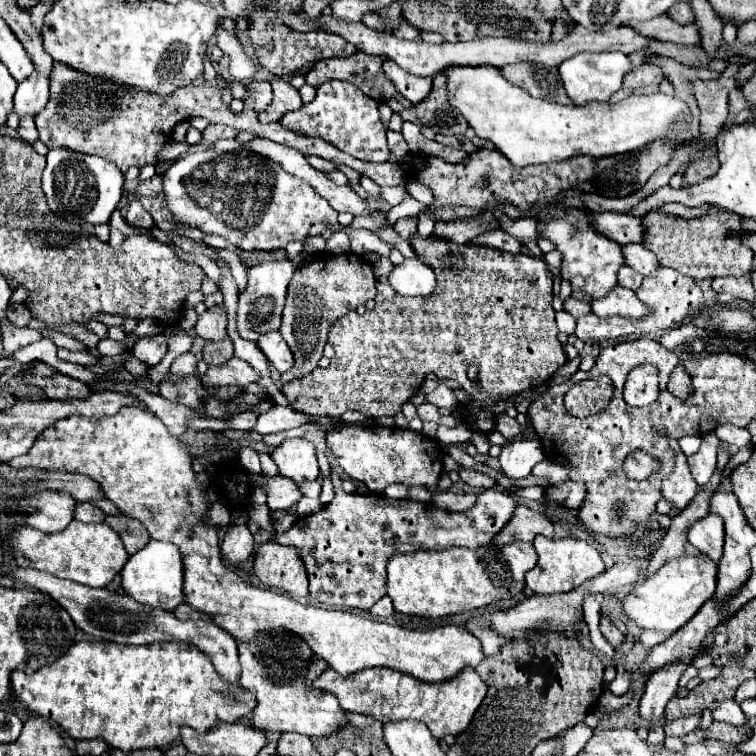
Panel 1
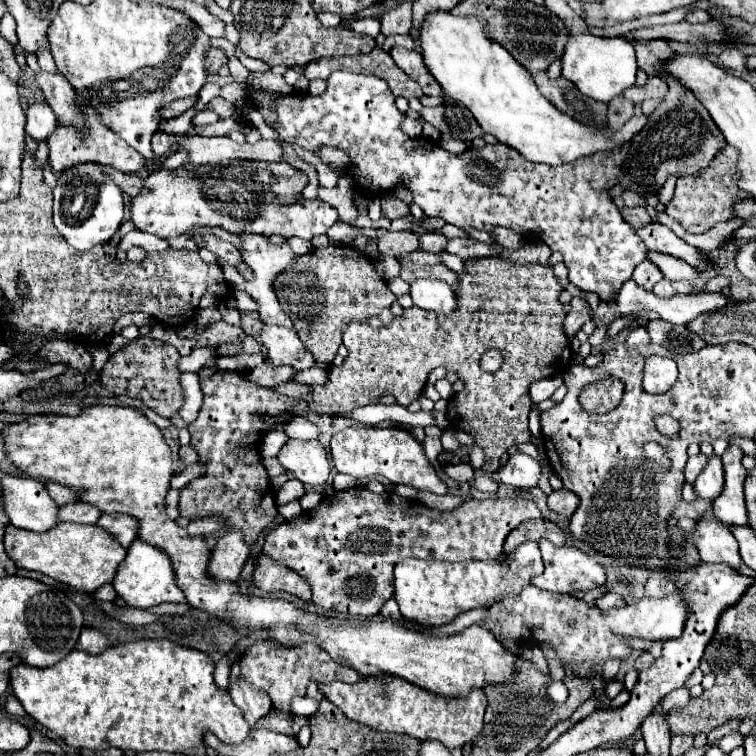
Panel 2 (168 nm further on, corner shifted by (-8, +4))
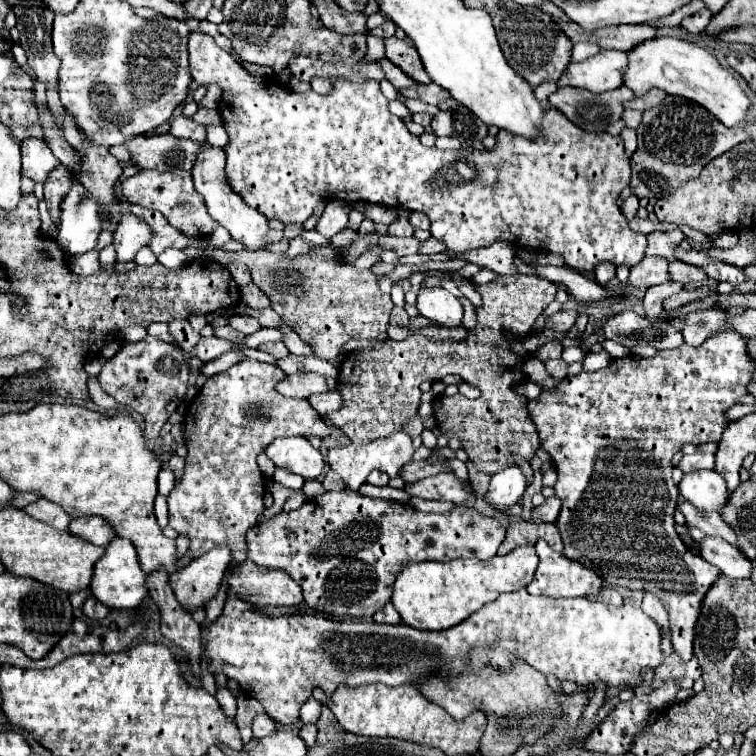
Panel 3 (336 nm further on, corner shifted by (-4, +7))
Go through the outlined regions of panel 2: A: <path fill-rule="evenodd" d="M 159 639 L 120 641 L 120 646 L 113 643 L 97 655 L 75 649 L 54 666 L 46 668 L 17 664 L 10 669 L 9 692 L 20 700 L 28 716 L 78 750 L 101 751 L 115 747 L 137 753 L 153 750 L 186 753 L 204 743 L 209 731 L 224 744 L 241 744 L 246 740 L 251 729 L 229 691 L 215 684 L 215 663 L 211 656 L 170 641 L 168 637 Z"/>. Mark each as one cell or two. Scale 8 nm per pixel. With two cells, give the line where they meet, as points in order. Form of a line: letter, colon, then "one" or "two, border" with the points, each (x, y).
A: one

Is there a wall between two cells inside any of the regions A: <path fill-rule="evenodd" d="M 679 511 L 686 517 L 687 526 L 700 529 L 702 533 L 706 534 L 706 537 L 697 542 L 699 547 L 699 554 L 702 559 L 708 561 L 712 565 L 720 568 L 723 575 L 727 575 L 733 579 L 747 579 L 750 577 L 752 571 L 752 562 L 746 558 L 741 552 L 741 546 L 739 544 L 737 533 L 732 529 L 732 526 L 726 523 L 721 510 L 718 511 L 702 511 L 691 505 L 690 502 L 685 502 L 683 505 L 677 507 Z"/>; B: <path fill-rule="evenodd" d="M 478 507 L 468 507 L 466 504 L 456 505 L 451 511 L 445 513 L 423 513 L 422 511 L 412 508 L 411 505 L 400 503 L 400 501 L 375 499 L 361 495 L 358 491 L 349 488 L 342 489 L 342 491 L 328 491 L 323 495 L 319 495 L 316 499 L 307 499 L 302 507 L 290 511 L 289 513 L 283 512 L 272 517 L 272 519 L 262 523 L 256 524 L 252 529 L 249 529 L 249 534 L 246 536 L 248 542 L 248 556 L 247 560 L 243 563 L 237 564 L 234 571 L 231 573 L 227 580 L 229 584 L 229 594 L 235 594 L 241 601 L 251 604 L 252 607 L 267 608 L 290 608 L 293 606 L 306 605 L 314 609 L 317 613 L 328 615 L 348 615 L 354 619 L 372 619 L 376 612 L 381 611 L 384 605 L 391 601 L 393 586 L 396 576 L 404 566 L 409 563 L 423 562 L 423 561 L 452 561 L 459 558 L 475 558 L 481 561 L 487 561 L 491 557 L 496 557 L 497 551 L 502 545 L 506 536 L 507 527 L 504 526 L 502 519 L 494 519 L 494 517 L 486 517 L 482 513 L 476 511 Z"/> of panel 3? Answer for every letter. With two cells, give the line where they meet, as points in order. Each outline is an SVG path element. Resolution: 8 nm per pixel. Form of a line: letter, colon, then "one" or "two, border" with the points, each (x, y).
A: two, border (706, 536), (720, 536), (740, 550)
B: two, border (247, 560), (249, 559), (256, 564), (269, 568), (281, 568), (300, 587), (303, 603)

